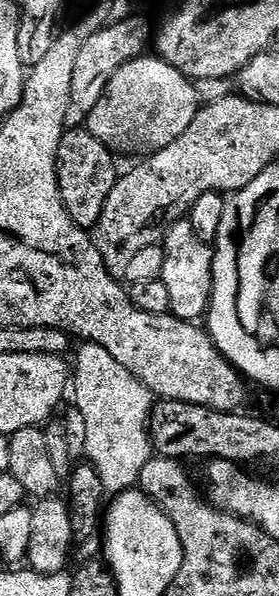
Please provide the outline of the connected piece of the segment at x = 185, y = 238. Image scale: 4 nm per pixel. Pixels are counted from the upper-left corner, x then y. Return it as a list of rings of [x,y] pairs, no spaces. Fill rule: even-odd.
[[[181,220],[167,227],[168,235],[162,238],[164,263],[159,278],[170,292],[170,313],[187,322],[199,323],[207,315],[212,299],[212,251],[207,242],[198,240],[191,221]]]

